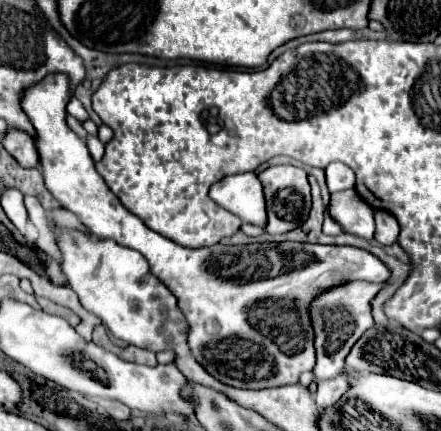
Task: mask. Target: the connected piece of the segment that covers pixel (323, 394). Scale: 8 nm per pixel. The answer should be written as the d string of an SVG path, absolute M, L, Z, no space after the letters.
M338 374L334 380L324 380L322 384L318 384L318 392L316 392L316 404L320 410L326 410L328 406L334 406L334 402L346 392L348 382L346 382L346 374Z

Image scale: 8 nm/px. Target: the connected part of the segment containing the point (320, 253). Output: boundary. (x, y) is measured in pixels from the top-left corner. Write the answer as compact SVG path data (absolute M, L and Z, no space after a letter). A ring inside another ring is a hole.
M66 74L46 76L36 88L26 90L22 100L24 112L28 112L38 134L36 146L46 188L62 208L80 218L92 236L138 250L150 262L154 276L166 282L174 296L178 296L180 308L186 312L186 320L190 320L188 346L194 358L214 378L220 378L222 384L256 390L296 384L302 372L314 368L314 332L308 318L310 300L322 288L342 284L342 280L384 282L390 278L390 268L380 258L354 246L272 242L246 246L214 244L212 248L190 250L152 232L138 216L122 208L120 200L98 176L86 144L66 126L68 100ZM278 308L284 310L284 320L272 324L272 318L278 318ZM252 310L258 310L258 318L252 318ZM230 336L236 336L240 344L222 342ZM248 350L250 356L240 356L240 352Z

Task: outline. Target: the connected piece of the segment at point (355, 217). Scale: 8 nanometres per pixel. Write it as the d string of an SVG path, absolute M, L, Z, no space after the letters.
M344 190L344 192L338 192L338 194L331 194L330 197L330 215L342 226L348 227L348 232L356 234L356 236L362 236L366 240L372 240L374 238L374 214L372 214L372 208L360 200L356 196L354 190Z

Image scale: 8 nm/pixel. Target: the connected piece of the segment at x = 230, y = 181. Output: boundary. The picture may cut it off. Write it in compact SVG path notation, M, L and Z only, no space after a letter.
M256 172L226 176L210 186L210 198L224 210L238 216L242 222L264 228L266 226L266 206L262 184Z

